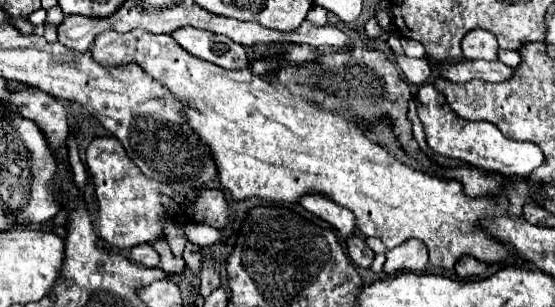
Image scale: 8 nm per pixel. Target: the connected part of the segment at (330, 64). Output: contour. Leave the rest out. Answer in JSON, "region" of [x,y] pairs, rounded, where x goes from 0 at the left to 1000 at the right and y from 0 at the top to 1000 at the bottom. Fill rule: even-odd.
{"region":[[[250,91],[232,111],[189,104],[168,137],[164,163],[168,189],[189,215],[247,202],[268,248],[286,261],[319,319],[333,326],[337,352],[330,371],[341,391],[341,410],[380,482],[395,541],[398,606],[416,625],[420,658],[467,638],[488,658],[524,664],[539,658],[539,645],[553,625],[578,625],[596,638],[607,664],[629,678],[640,697],[643,743],[658,769],[679,769],[697,814],[737,775],[762,782],[773,814],[773,853],[787,873],[816,879],[831,827],[856,834],[867,853],[906,853],[914,834],[921,834],[914,801],[899,795],[895,782],[888,788],[888,775],[863,743],[867,710],[914,697],[910,651],[845,645],[823,586],[802,586],[715,528],[705,495],[694,495],[683,469],[665,463],[650,410],[607,371],[611,358],[629,358],[636,365],[636,384],[661,391],[668,404],[679,404],[686,384],[701,384],[708,430],[730,495],[755,521],[766,547],[791,547],[755,489],[741,436],[741,397],[733,391],[733,332],[741,319],[737,274],[719,241],[712,208],[683,163],[632,156],[622,169],[586,176],[564,208],[510,221],[488,267],[470,248],[456,248],[452,221],[441,221],[441,235],[402,228],[398,215],[377,208],[333,169],[319,137],[312,137],[305,111],[279,117]]]}

